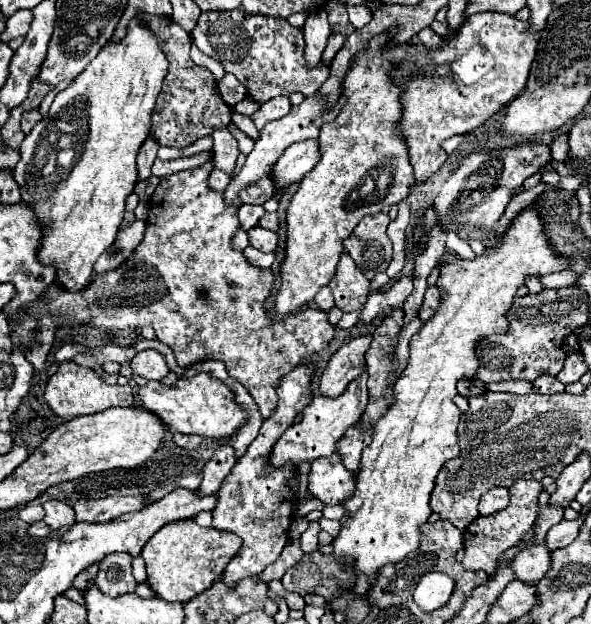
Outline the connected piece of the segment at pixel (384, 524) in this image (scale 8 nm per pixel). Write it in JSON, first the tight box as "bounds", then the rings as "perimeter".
{"bounds":[333,205,569,583],"perimeter":[[[527,205],[511,221],[503,237],[487,245],[485,251],[475,259],[467,261],[461,259],[457,253],[449,253],[449,257],[441,263],[441,273],[437,281],[437,289],[441,291],[441,305],[409,341],[409,363],[395,383],[395,403],[375,423],[373,441],[363,449],[357,489],[353,497],[343,503],[349,515],[341,519],[341,533],[333,541],[333,555],[339,561],[343,561],[345,557],[353,557],[355,573],[365,573],[373,583],[381,565],[397,563],[419,547],[419,527],[431,515],[429,499],[435,487],[437,473],[449,459],[455,459],[459,453],[457,425],[461,411],[453,403],[453,397],[457,395],[457,381],[473,379],[479,369],[479,359],[475,355],[477,343],[487,335],[505,333],[509,329],[507,311],[513,305],[517,289],[525,285],[527,277],[541,277],[555,271],[565,271],[569,269],[569,265],[569,259],[565,259],[551,247],[545,223],[533,205]]]}

